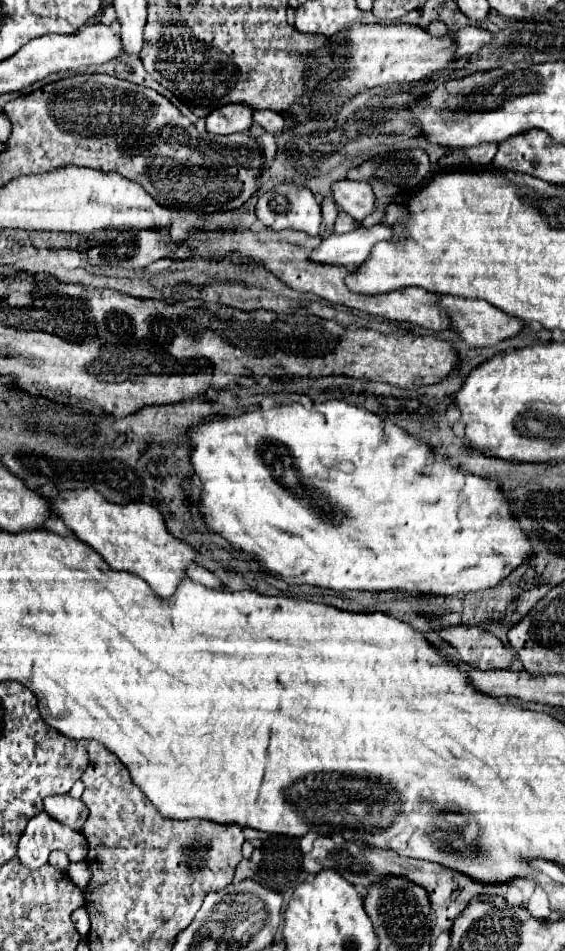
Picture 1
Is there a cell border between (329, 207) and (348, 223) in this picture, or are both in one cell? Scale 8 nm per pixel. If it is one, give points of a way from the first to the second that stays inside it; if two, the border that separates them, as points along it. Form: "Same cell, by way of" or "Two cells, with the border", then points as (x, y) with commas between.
Two cells, with the border (334, 232), (334, 224), (340, 212)

